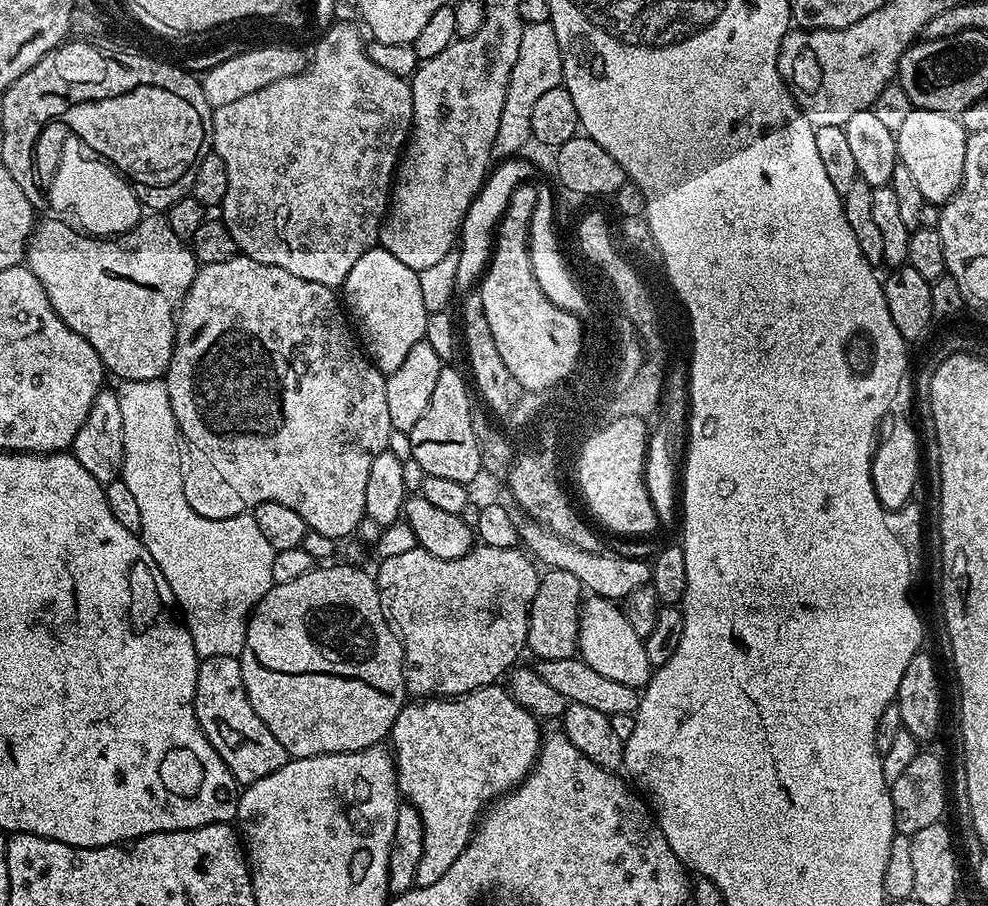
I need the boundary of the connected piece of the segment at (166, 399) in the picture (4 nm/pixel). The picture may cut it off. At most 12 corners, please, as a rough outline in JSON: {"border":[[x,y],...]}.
{"border":[[163,379],[122,380],[122,479],[197,657],[239,657],[277,552],[182,490]]}

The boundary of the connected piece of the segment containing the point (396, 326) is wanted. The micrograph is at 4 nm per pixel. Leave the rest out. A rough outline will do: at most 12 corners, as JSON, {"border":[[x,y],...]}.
{"border":[[379,246],[342,304],[379,372],[425,339],[420,273]]}

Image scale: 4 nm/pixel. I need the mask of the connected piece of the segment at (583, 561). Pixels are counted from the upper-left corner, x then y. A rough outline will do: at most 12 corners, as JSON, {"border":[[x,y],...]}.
{"border":[[531,518],[520,544],[581,589],[624,602],[652,583],[652,564],[587,552]]}

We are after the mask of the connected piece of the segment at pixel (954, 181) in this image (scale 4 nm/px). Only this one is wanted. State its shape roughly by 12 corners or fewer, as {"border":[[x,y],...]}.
{"border":[[913,108],[895,134],[922,198],[959,190],[968,133],[950,112]]}

